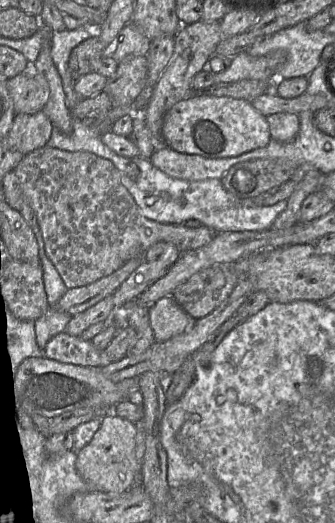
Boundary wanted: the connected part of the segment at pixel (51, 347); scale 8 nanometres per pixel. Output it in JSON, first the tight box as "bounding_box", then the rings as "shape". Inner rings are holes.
{"bounding_box":[43,331,103,367],"shape":[[[65,331],[52,337],[43,348],[45,357],[63,363],[89,367],[103,367],[102,350],[94,347],[91,340],[67,334]]]}

